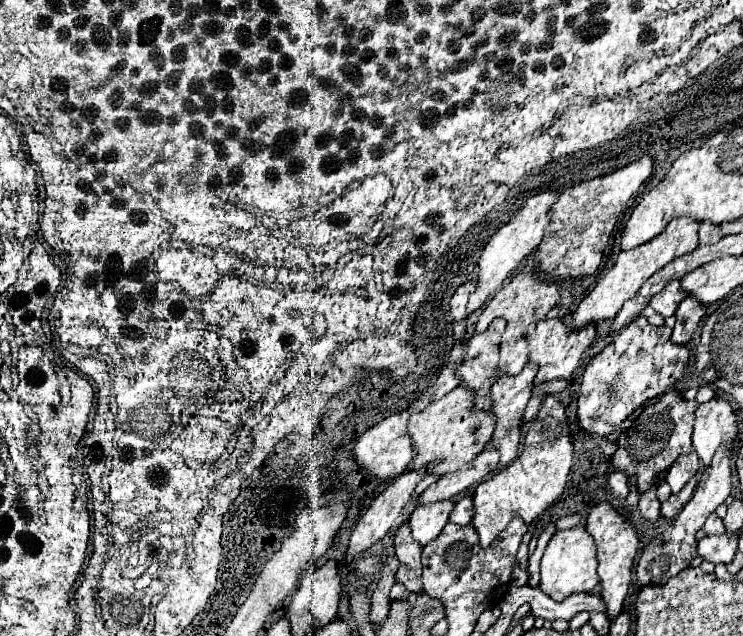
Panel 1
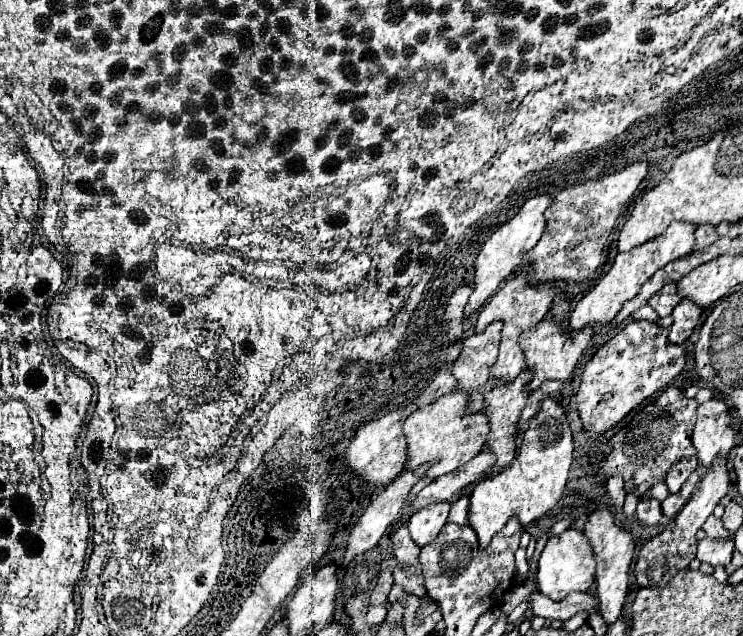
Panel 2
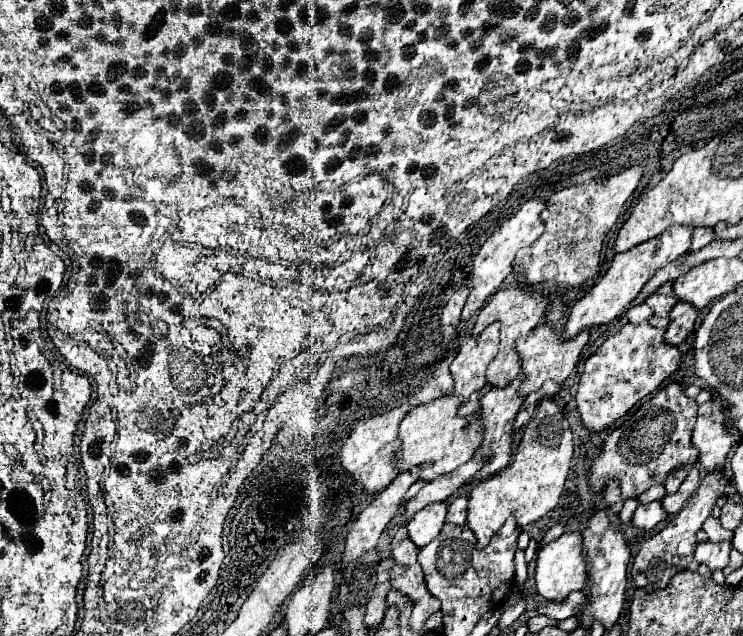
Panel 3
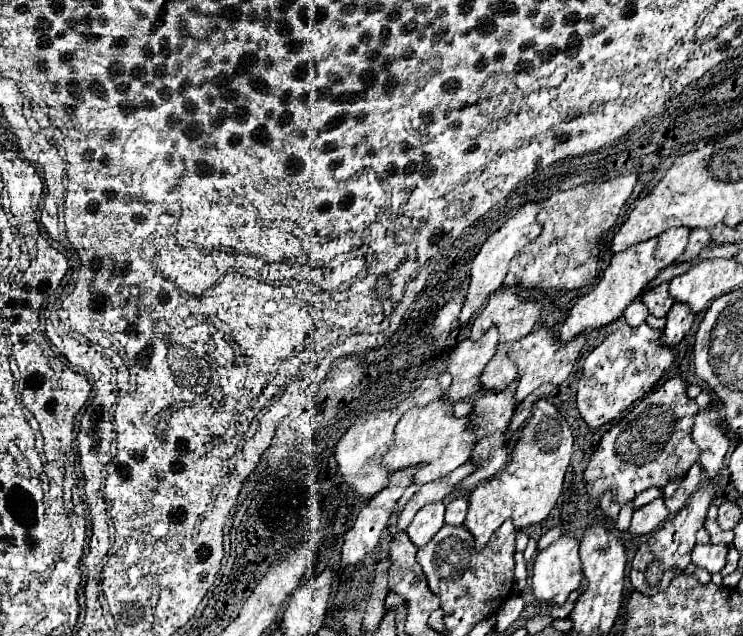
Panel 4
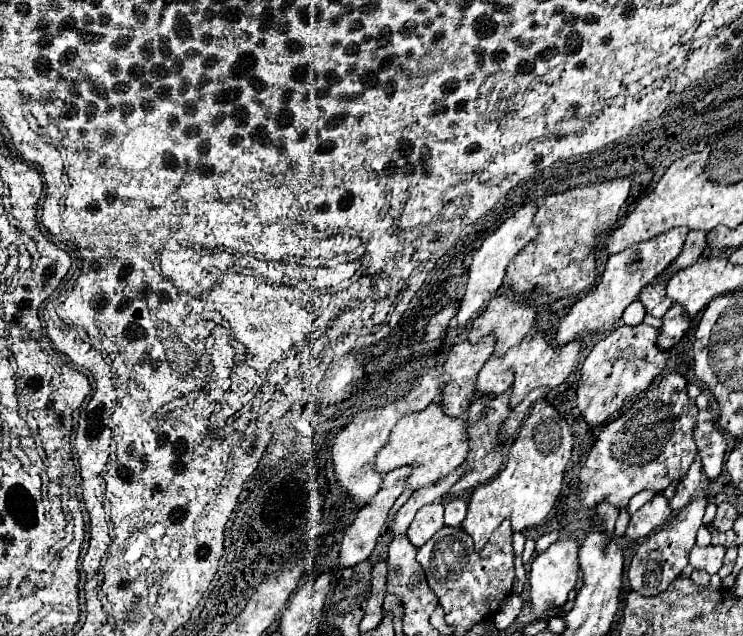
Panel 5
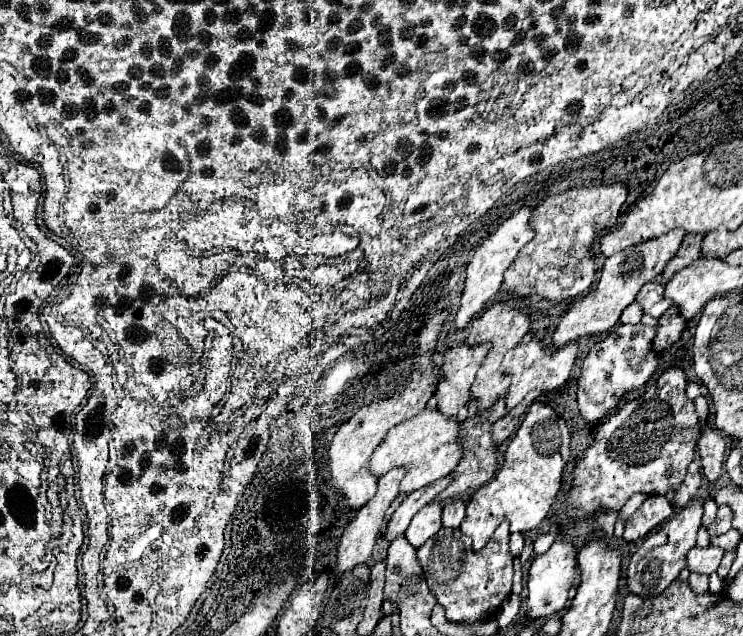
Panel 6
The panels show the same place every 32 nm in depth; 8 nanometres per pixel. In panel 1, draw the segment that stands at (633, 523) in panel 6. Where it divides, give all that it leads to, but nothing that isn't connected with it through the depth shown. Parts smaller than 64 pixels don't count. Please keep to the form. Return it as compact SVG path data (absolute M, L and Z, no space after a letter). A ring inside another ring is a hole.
M656 484L652 488L648 488L648 492L640 494L640 502L638 502L638 510L640 514L648 520L648 522L656 522L660 518L660 500L656 496Z

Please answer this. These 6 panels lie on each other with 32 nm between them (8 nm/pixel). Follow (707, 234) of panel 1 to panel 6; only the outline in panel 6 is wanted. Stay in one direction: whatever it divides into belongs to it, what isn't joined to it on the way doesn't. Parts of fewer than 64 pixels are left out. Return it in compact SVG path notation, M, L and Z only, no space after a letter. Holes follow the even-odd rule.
M686 234L678 254L668 262L668 266L662 272L662 284L666 284L678 270L694 264L700 258L700 244L704 234Z

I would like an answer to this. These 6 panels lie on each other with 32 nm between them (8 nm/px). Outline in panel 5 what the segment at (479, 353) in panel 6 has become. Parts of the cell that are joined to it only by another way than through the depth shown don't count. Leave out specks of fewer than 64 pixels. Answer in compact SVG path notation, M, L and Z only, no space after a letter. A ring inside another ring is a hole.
M490 334L476 344L468 340L456 344L448 352L444 368L452 368L452 382L442 390L440 404L448 416L460 416L476 400L476 376L482 364L488 362L496 344L496 336Z

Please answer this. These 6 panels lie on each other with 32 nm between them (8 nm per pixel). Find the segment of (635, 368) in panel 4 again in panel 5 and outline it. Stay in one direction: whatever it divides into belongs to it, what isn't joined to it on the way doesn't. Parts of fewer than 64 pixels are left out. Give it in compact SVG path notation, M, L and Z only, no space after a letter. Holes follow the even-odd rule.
M646 324L620 326L608 338L598 342L582 366L582 376L578 382L578 410L590 426L600 426L602 422L618 416L626 404L636 400L648 390L652 380L662 372L670 354L656 348L658 330Z

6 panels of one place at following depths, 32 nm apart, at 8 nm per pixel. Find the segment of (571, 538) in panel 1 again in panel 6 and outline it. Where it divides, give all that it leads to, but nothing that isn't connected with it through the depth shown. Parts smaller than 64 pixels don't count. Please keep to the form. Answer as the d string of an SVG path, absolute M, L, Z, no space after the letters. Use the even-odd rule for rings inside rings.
M556 540L546 554L540 554L532 560L530 572L528 572L528 614L534 620L544 620L550 618L552 614L558 614L564 610L566 600L568 600L568 590L574 586L576 580L576 546L572 542L562 542Z

